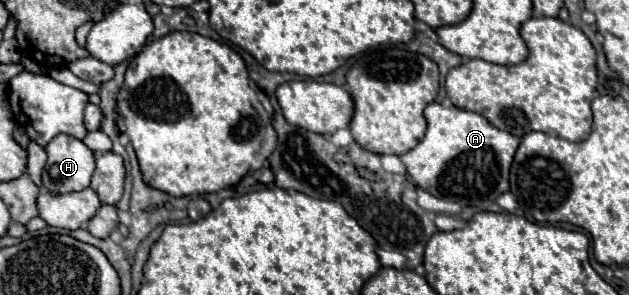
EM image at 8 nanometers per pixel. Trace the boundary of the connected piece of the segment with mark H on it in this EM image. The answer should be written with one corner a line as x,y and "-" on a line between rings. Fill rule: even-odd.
66,134
56,136
48,146
48,162
42,172
42,188
50,194
78,192
90,186
94,172
92,150

